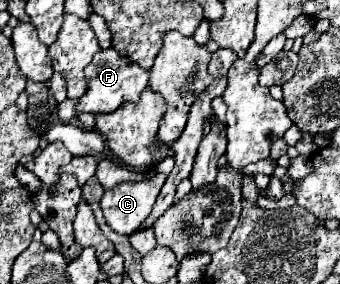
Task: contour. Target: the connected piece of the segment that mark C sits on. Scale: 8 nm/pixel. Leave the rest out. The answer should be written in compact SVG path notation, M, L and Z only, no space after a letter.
M166 174L142 182L122 182L110 190L104 190L100 208L108 226L118 234L136 232L152 212L156 196L166 182Z

